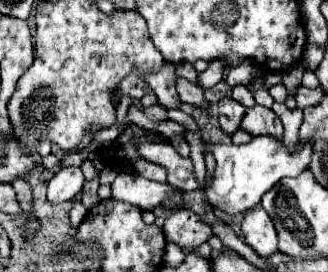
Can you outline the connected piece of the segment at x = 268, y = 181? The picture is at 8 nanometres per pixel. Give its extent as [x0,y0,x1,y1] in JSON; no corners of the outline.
[202,135,312,213]

